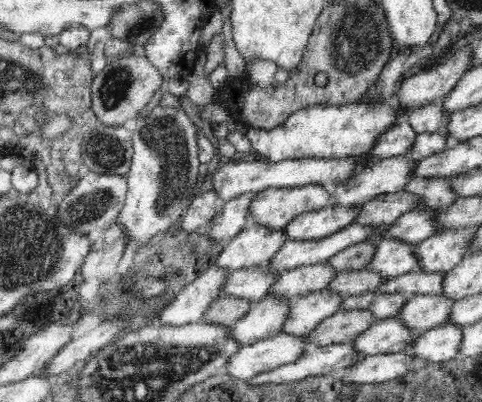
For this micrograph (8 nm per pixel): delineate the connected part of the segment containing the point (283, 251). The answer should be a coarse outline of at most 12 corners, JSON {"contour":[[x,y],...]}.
{"contour":[[352,222],[330,235],[288,240],[268,262],[284,273],[328,262],[389,225]]}

